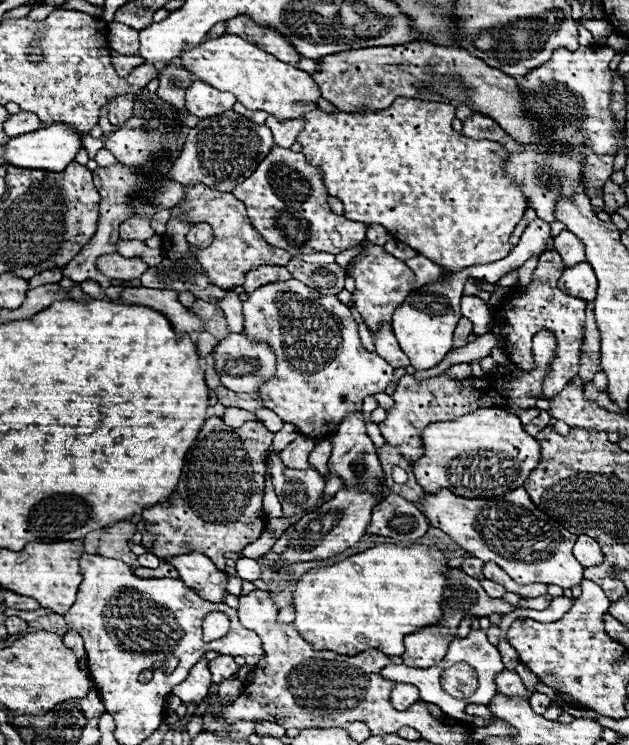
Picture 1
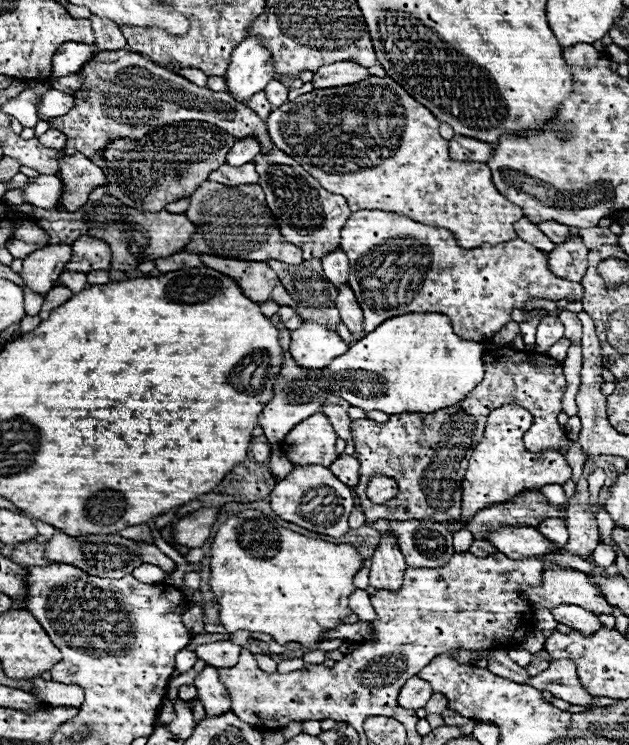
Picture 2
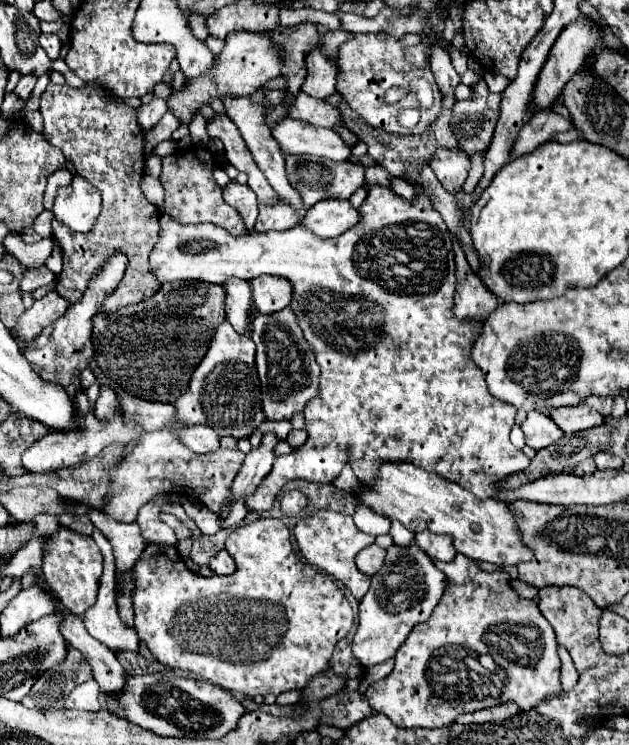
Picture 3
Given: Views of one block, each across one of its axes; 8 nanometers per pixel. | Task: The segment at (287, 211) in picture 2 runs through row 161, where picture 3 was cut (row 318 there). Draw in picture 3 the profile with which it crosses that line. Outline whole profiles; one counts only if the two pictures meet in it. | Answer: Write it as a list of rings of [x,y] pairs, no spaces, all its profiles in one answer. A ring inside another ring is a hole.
[[[284,308],[272,316],[256,314],[252,322],[252,340],[256,344],[256,368],[262,384],[262,410],[268,420],[290,420],[294,412],[302,412],[304,404],[314,398],[318,388],[318,364],[302,338],[294,312]]]

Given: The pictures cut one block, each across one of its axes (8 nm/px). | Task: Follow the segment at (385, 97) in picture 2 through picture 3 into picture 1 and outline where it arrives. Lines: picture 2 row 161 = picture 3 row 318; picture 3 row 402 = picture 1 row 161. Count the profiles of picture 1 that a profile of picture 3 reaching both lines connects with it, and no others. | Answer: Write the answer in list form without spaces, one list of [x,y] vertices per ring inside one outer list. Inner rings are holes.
[[[396,98],[394,104],[386,110],[376,110],[376,112],[364,112],[364,114],[346,114],[346,112],[334,112],[326,114],[322,110],[314,110],[308,114],[304,130],[298,134],[298,142],[302,144],[302,154],[312,166],[318,166],[322,170],[322,180],[328,188],[328,192],[336,198],[342,200],[344,204],[344,216],[352,222],[364,222],[364,224],[382,224],[398,242],[408,244],[410,248],[418,250],[426,258],[434,260],[436,264],[458,272],[468,266],[476,264],[490,264],[498,262],[504,256],[508,256],[514,250],[514,244],[510,244],[510,234],[514,232],[516,224],[520,222],[524,210],[528,208],[526,198],[518,184],[504,172],[506,160],[510,158],[510,152],[500,144],[492,140],[474,140],[466,138],[460,132],[452,130],[452,120],[454,120],[454,106],[446,102],[424,102],[424,100],[412,100],[412,98]]]

